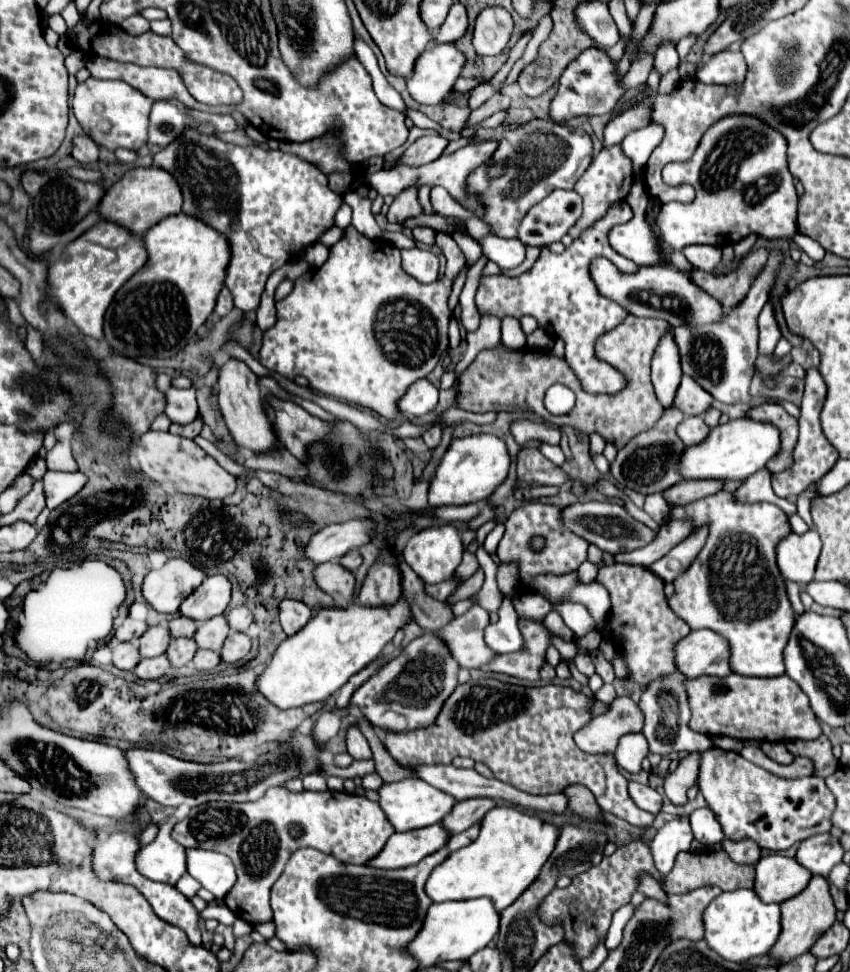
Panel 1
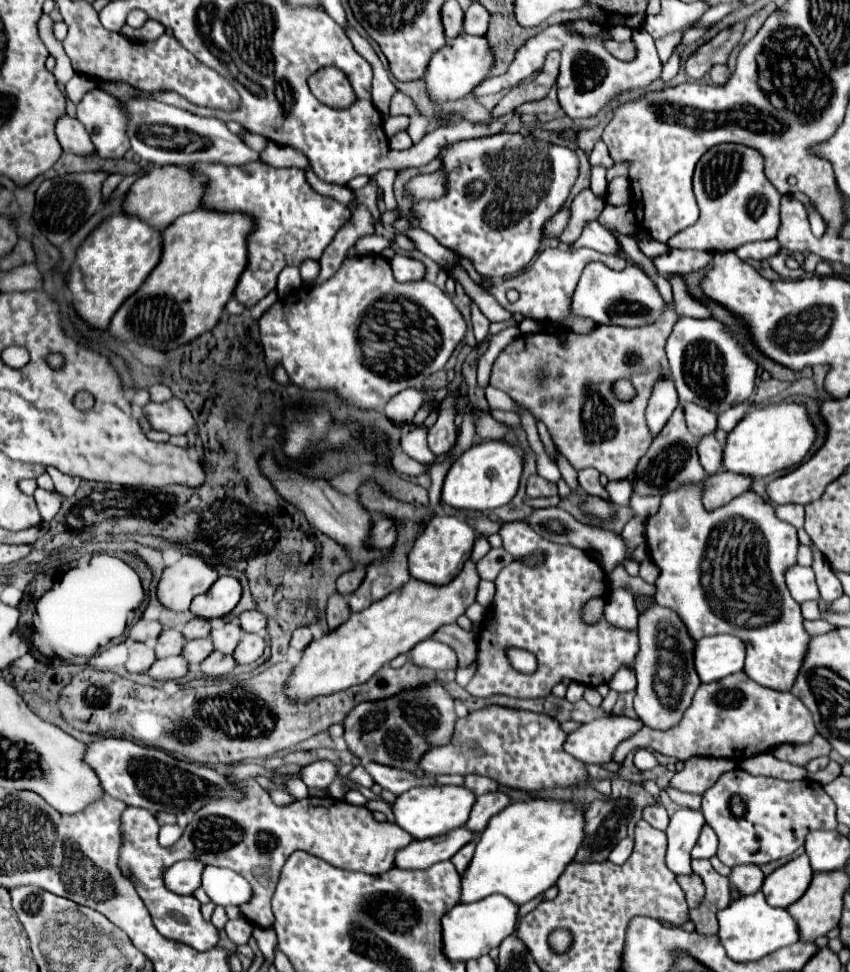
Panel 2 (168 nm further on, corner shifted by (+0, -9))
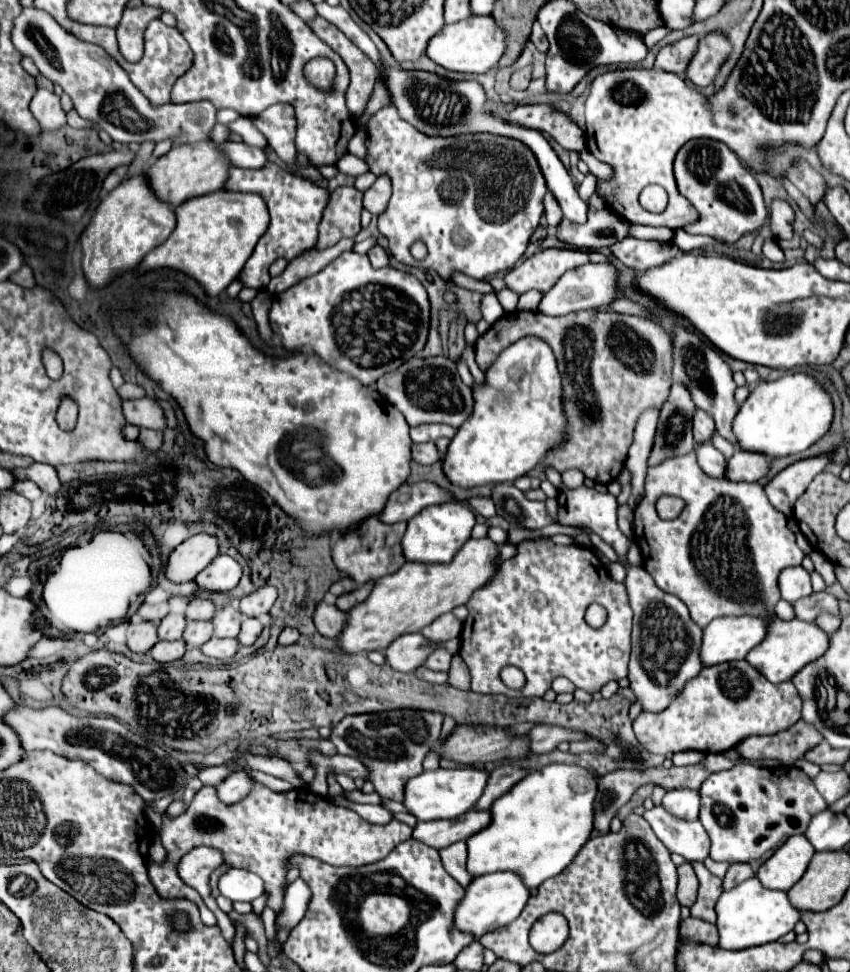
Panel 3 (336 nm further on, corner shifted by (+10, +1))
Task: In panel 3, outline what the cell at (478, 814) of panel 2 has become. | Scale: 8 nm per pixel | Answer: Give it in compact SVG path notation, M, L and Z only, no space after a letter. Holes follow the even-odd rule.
M502 765L502 767L496 767L490 777L488 777L488 783L486 783L486 791L482 793L482 799L478 799L478 803L474 805L474 809L488 809L494 799L498 799L500 795L504 795L506 791L510 791L520 779L524 779L528 775L528 771L524 769L518 769L518 767L512 767L512 765Z

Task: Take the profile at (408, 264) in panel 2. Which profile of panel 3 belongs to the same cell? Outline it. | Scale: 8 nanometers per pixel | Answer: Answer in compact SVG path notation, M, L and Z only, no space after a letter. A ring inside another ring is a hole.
M376 245L374 249L370 249L368 257L370 257L370 263L372 263L374 267L388 267L388 265L390 265L390 255L388 255L388 251L382 249L380 245Z

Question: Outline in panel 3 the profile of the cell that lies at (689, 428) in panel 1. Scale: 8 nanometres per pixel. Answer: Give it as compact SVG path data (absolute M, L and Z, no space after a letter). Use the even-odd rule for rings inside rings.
M702 443L696 447L696 457L706 475L712 477L724 477L726 471L726 459L724 455L712 445L712 443Z

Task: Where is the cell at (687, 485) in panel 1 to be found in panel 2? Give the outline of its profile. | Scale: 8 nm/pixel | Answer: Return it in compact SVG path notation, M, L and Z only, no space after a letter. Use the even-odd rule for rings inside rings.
M722 471L716 477L708 477L708 485L704 489L704 497L702 503L707 511L720 507L728 501L732 501L732 497L744 493L750 489L752 485L752 477L744 477L738 473L728 473Z

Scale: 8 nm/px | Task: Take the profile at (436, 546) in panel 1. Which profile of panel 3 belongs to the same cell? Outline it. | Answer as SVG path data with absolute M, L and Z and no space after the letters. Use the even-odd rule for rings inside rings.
M440 503L422 509L408 521L408 531L402 539L402 551L406 561L414 563L450 563L460 547L470 539L472 527L476 525L474 513L462 503Z

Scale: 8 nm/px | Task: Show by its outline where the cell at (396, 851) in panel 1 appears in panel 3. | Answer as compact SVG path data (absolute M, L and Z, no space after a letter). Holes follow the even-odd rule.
M466 811L462 819L448 819L438 823L418 823L414 827L412 839L426 843L428 847L440 849L456 841L464 841L476 831L484 829L490 823L490 811Z

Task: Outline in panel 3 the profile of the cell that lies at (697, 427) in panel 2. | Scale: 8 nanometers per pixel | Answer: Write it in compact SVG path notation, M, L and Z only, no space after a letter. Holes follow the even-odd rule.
M696 409L694 419L692 419L692 431L694 431L696 445L710 441L712 433L714 433L714 419L710 419L710 415L706 415L706 411Z

